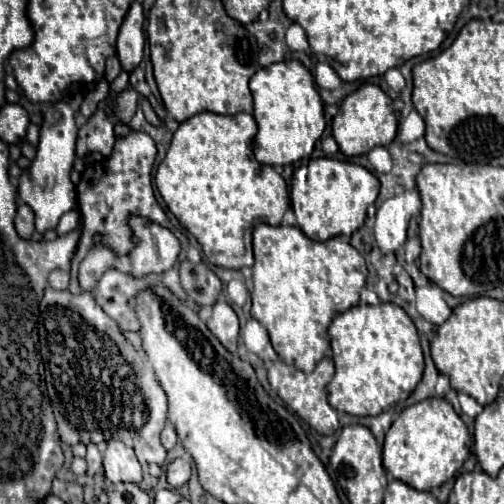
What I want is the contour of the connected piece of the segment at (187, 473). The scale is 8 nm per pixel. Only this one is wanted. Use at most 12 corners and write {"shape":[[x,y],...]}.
{"shape":[[175,458],[167,464],[167,482],[171,488],[187,484],[191,462]]}

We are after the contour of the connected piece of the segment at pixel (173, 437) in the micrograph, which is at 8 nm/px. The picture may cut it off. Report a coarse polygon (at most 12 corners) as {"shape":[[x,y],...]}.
{"shape":[[167,422],[161,442],[167,450],[177,444],[175,426]]}

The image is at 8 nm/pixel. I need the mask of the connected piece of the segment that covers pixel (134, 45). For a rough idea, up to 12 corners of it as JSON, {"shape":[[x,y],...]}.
{"shape":[[133,2],[119,30],[117,58],[125,72],[143,60],[143,8]]}

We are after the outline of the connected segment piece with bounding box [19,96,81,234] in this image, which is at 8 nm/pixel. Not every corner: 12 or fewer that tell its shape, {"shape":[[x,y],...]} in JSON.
{"shape":[[81,96],[45,108],[19,198],[39,234],[75,206]]}

